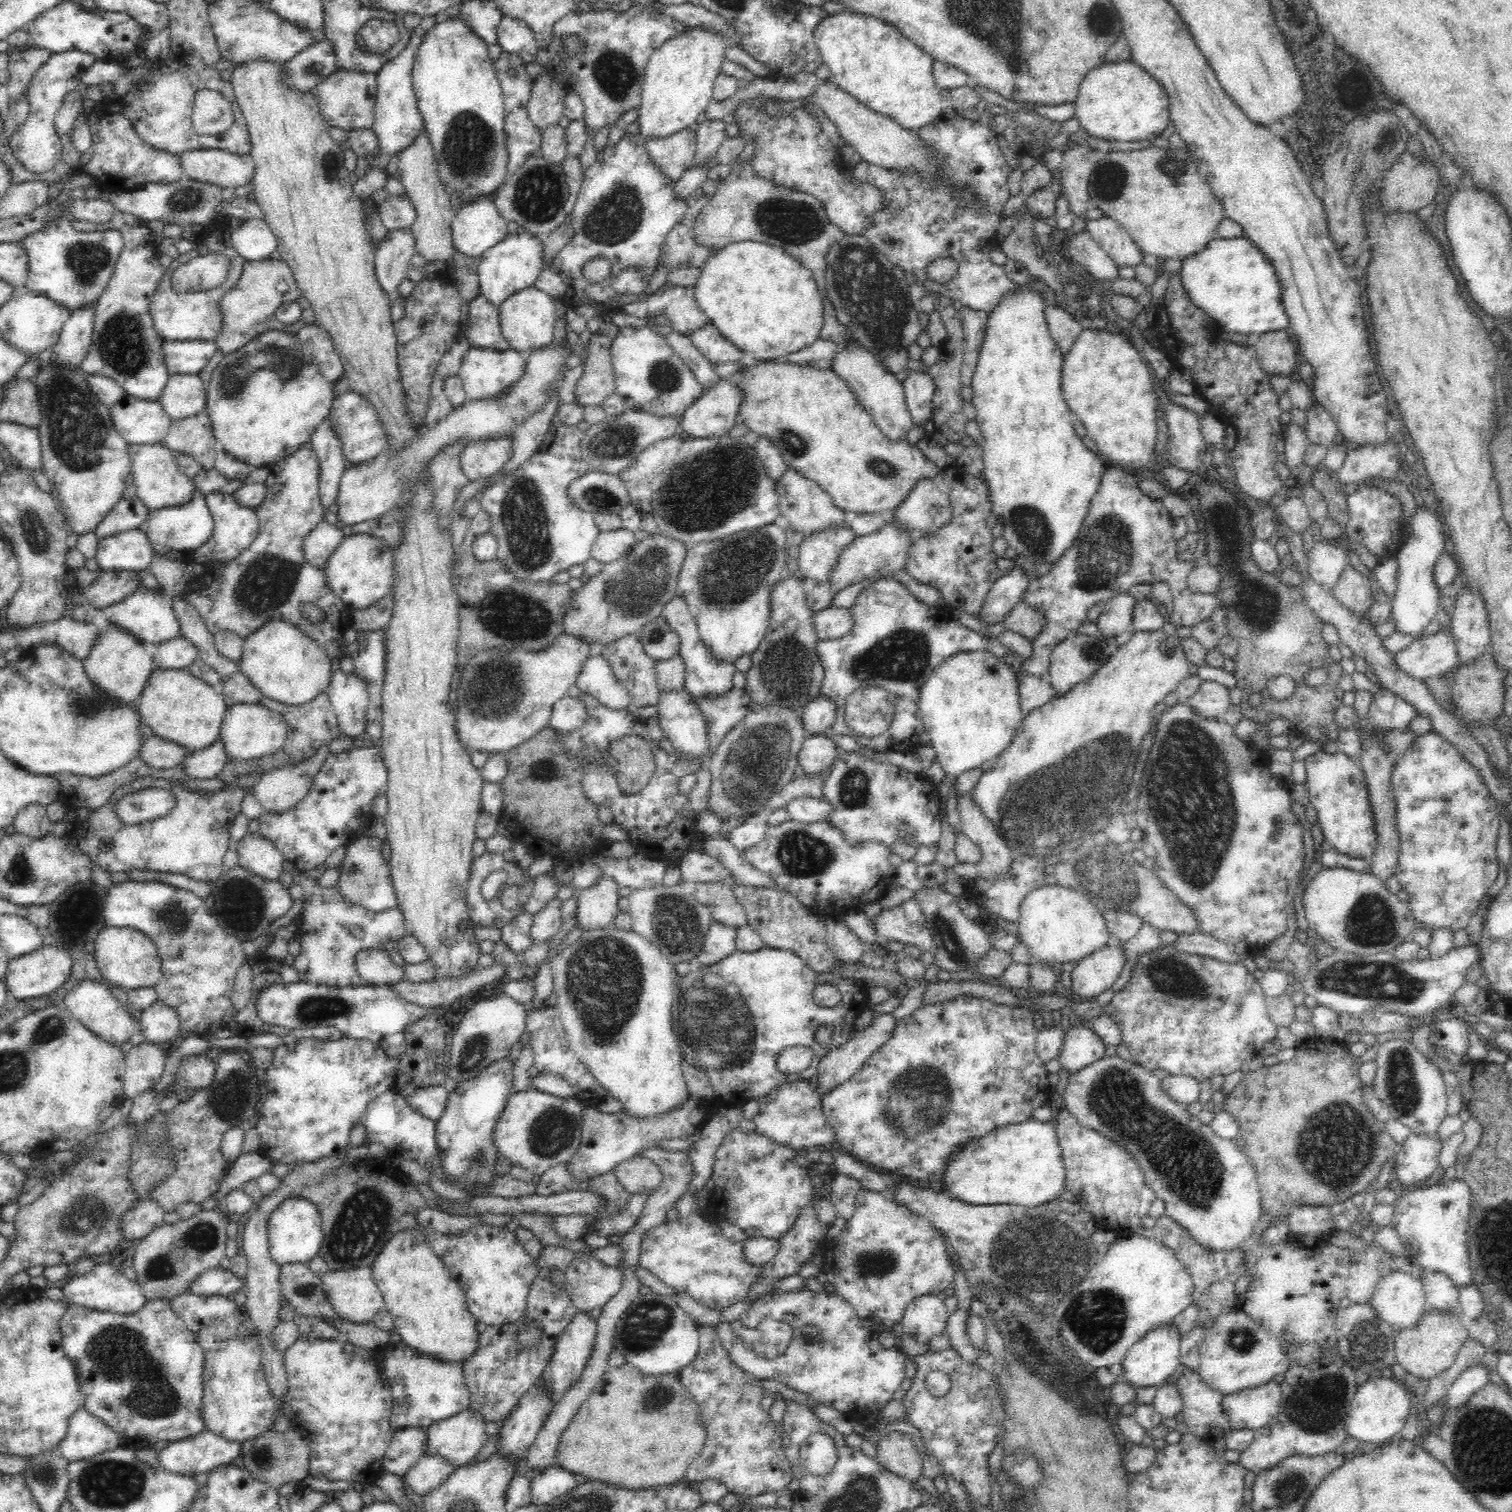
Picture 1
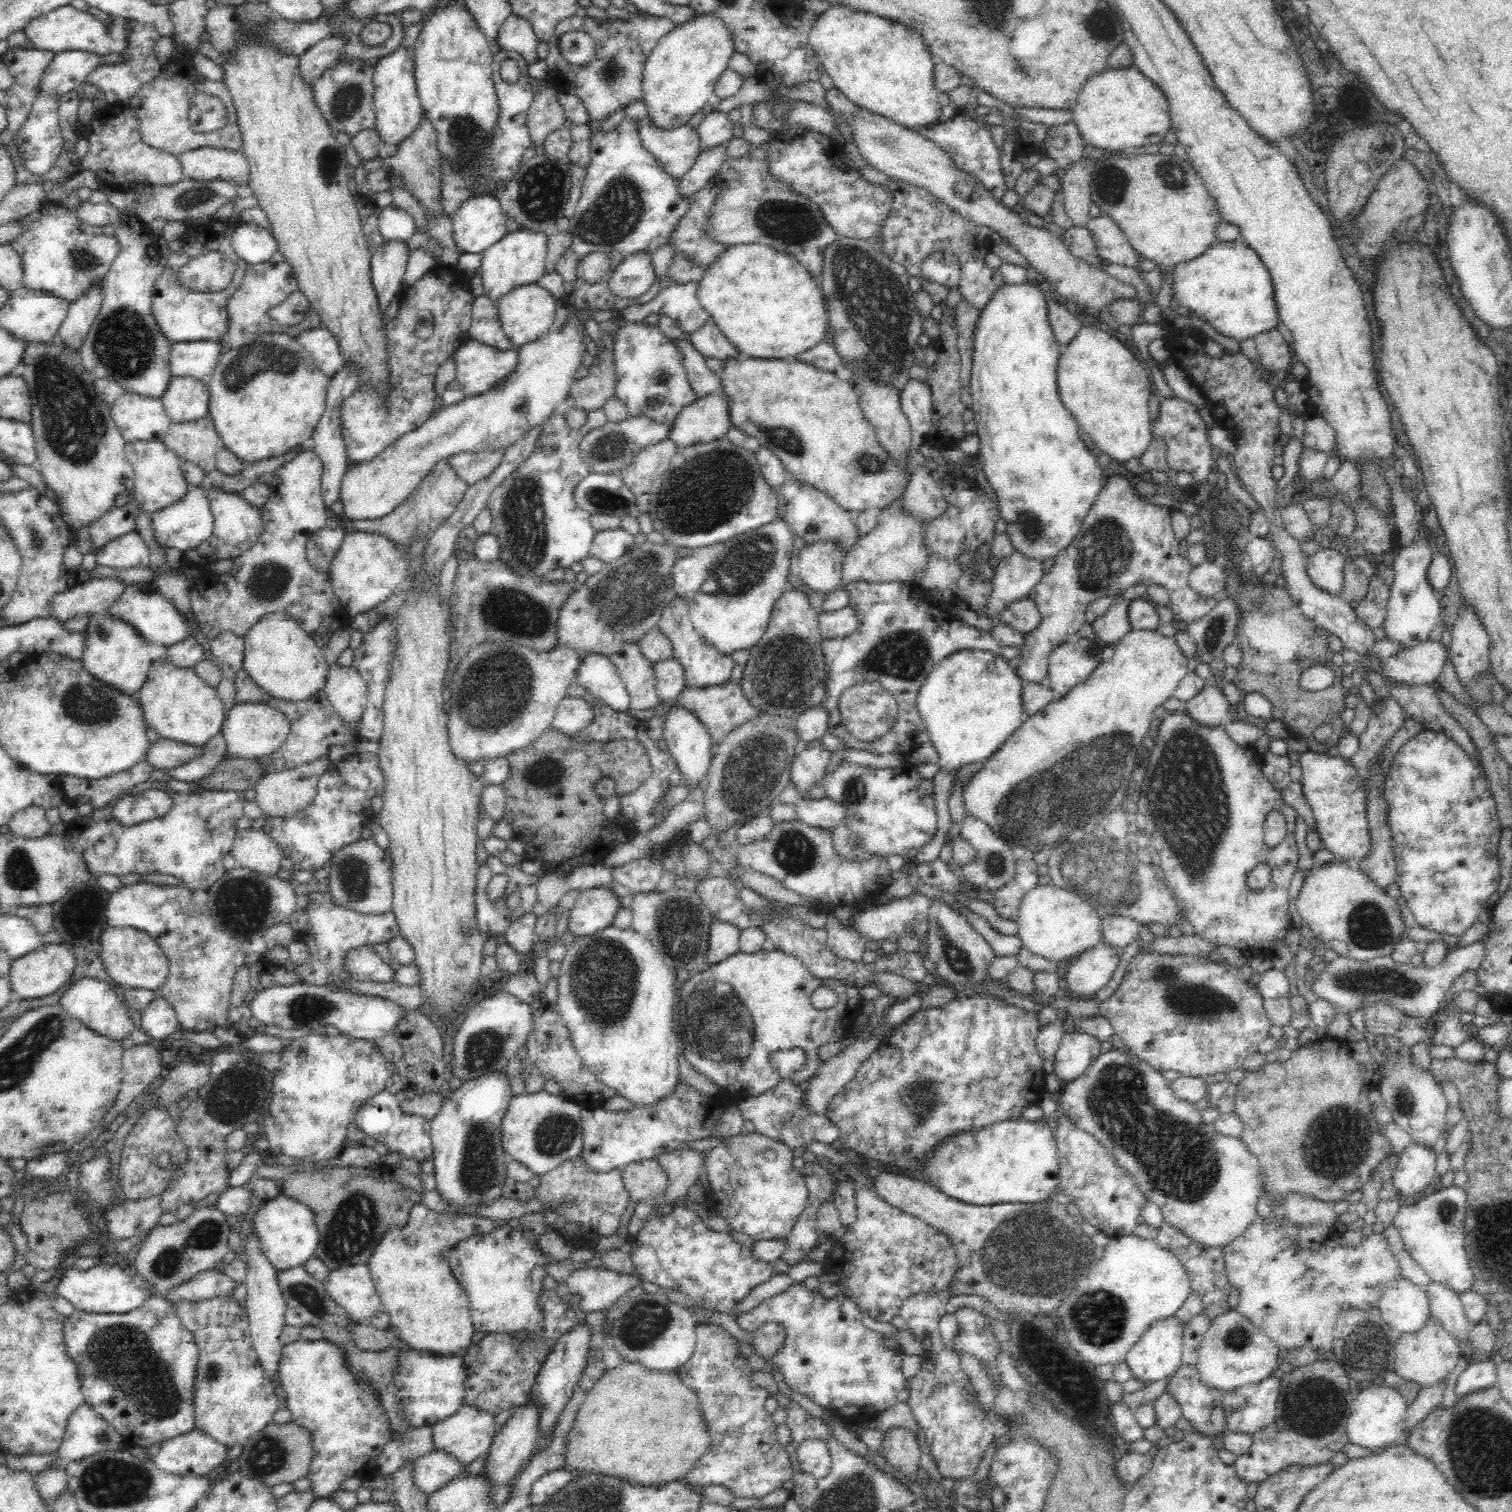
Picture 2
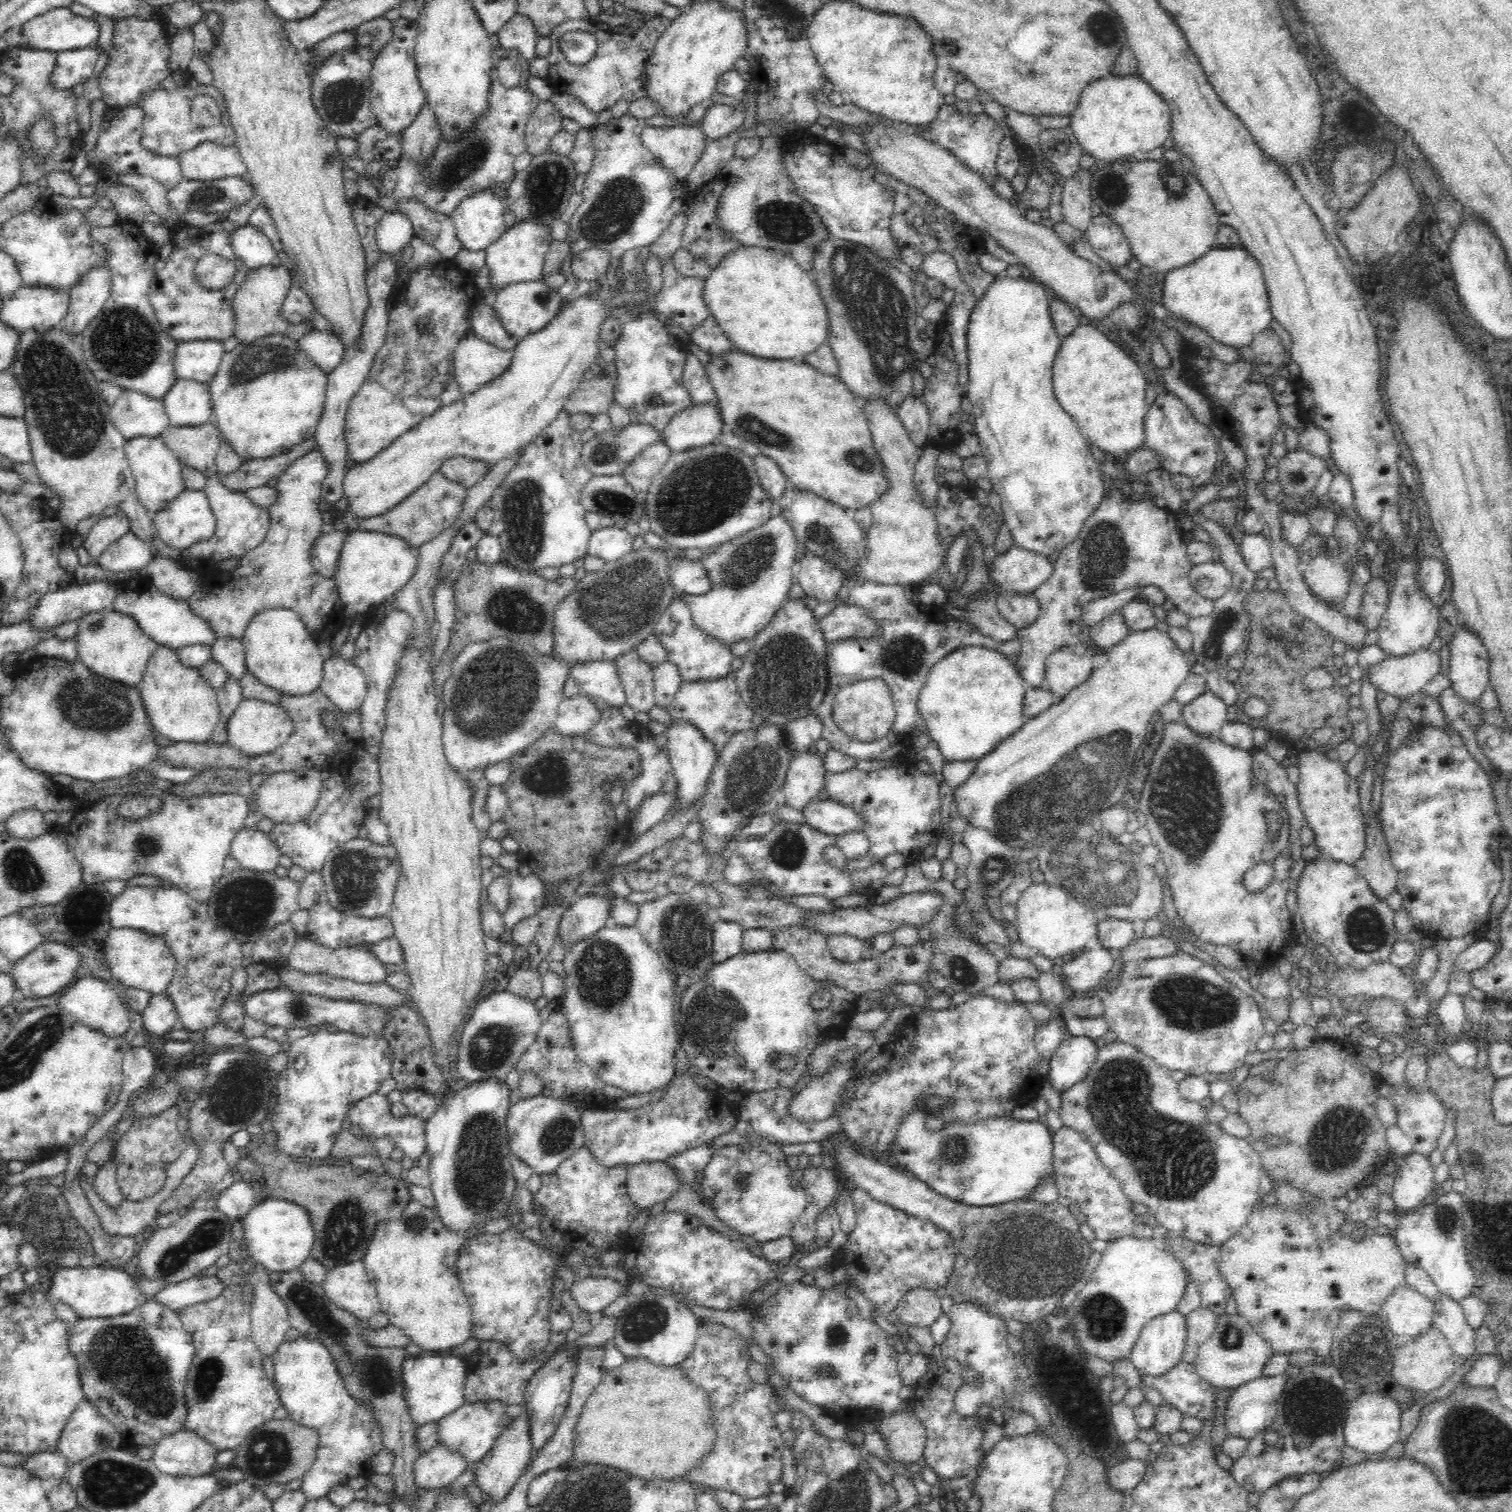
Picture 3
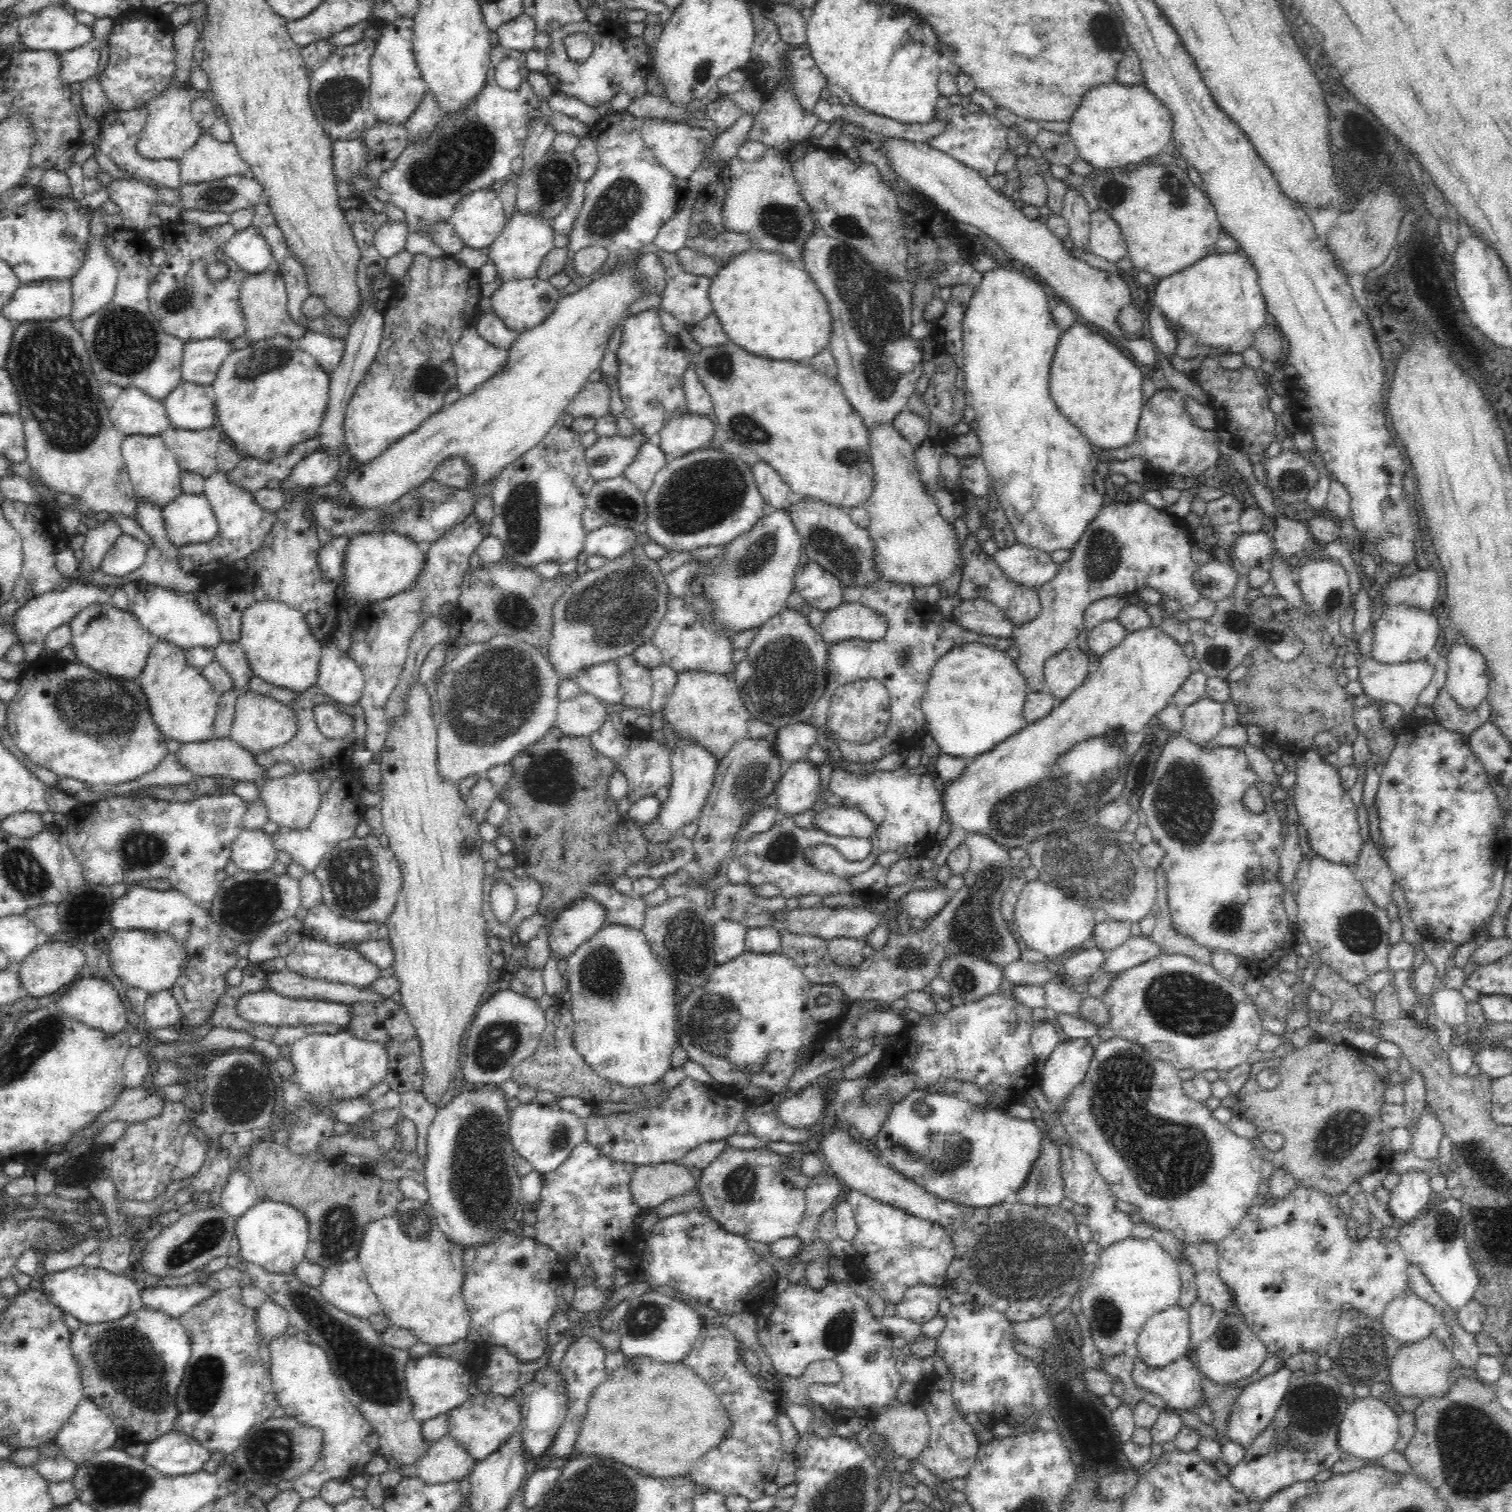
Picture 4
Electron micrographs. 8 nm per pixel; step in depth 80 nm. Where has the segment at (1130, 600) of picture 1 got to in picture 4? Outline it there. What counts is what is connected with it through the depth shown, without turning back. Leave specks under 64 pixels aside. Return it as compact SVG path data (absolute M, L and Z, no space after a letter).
M1118 617L1101 622L1094 628L1086 630L1086 648L1090 648L1094 656L1101 658L1110 648L1120 644L1130 633L1126 627L1120 623Z

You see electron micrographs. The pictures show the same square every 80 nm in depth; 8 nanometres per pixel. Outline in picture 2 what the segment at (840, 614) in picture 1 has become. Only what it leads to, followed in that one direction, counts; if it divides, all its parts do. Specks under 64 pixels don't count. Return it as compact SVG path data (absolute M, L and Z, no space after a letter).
M850 606L840 610L824 610L818 614L819 633L822 639L842 638L857 629L857 620Z

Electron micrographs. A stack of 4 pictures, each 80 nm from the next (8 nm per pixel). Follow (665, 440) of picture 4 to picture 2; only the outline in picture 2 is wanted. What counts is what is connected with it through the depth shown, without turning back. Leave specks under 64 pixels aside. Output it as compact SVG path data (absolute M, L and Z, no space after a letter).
M725 390L702 396L682 408L668 437L679 449L687 444L724 437L733 427L730 421L730 406L732 400Z

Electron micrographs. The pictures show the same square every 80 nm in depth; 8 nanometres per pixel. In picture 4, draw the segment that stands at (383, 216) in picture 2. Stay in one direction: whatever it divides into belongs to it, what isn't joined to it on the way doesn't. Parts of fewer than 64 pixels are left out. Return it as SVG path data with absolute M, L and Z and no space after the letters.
M386 219L374 233L374 244L380 255L389 259L402 255L408 238L408 221Z

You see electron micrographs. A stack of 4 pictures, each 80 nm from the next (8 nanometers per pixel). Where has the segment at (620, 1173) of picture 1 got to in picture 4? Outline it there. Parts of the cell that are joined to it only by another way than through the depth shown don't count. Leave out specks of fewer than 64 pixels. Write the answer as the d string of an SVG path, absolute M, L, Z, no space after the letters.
M675 1161L635 1165L629 1180L634 1202L647 1211L696 1186L689 1169Z

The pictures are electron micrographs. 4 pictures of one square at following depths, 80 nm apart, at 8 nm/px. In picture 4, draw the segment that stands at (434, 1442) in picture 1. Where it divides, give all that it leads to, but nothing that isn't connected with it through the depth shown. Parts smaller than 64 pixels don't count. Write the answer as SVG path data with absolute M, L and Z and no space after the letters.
M482 1393L469 1396L460 1406L447 1413L445 1436L449 1436L474 1460L484 1460L484 1457L494 1452L510 1433L519 1429L522 1409L520 1400L521 1398L504 1398Z

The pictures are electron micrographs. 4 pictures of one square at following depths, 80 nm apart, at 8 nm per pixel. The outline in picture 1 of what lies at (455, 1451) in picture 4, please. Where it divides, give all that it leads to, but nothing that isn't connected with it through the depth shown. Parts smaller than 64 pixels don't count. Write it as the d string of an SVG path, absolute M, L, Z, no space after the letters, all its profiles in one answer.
M422 1455L416 1464L413 1464L403 1475L405 1484L418 1495L429 1494L453 1471L450 1466L439 1456Z

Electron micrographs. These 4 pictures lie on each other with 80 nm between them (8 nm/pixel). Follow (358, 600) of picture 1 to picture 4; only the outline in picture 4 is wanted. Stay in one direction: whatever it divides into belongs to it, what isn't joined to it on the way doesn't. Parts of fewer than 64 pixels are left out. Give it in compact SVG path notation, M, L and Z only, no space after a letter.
M358 532L349 537L341 564L341 580L344 586L346 606L362 610L380 600L406 591L422 572L425 556L415 542L395 532Z

